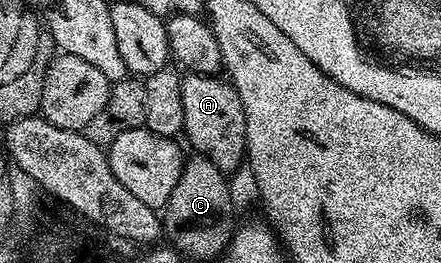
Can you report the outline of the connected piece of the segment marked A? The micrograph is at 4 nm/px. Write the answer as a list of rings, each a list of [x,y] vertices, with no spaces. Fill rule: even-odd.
[[[188,74],[180,83],[180,91],[182,92],[182,116],[184,117],[183,137],[188,137],[189,144],[196,149],[193,151],[195,151],[199,157],[205,158],[214,164],[215,168],[218,168],[225,176],[231,176],[235,170],[240,169],[246,162],[246,151],[244,149],[244,145],[246,144],[246,122],[244,120],[244,113],[242,112],[242,100],[238,96],[238,92],[232,86],[231,81],[214,74]]]

